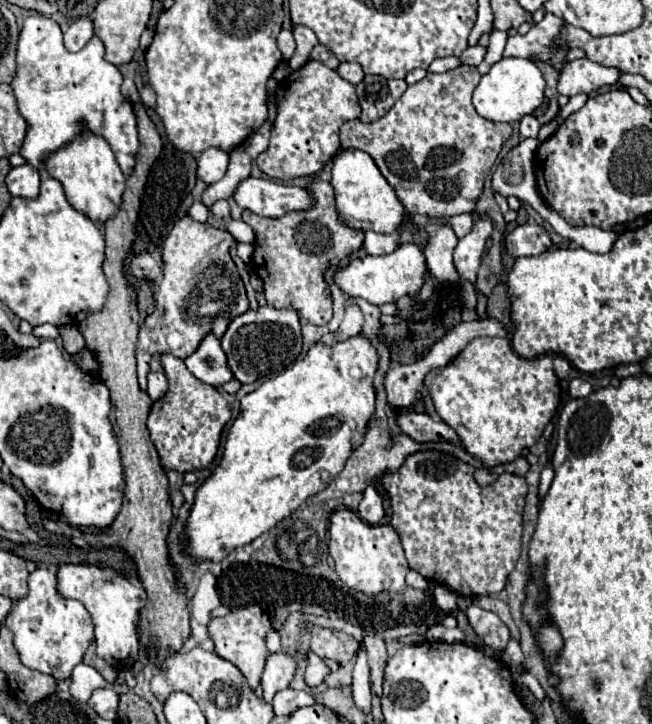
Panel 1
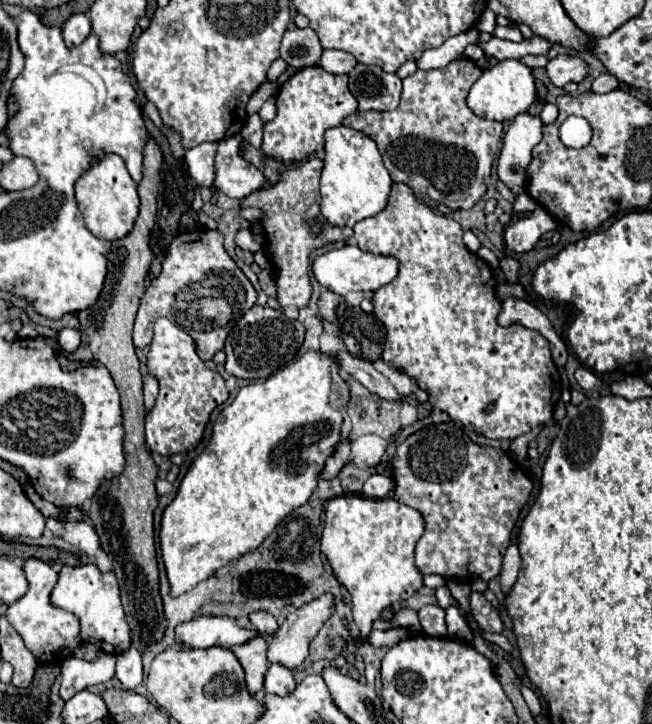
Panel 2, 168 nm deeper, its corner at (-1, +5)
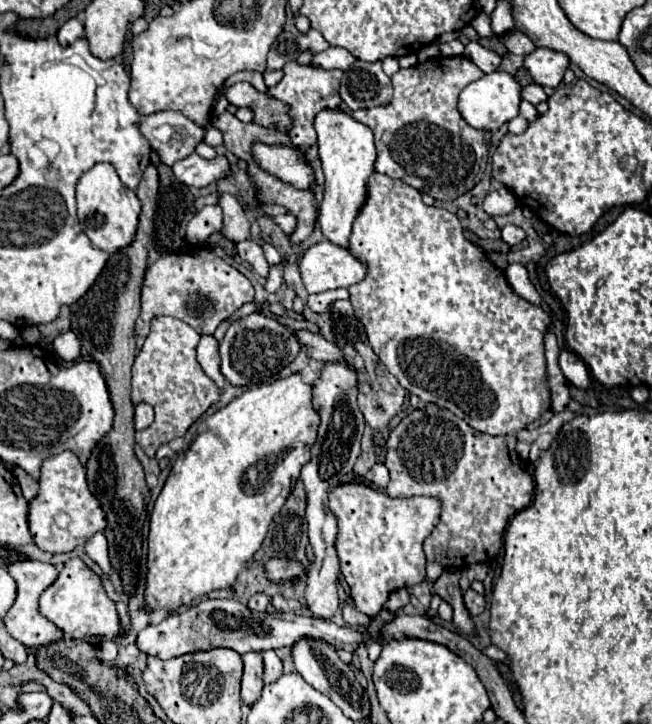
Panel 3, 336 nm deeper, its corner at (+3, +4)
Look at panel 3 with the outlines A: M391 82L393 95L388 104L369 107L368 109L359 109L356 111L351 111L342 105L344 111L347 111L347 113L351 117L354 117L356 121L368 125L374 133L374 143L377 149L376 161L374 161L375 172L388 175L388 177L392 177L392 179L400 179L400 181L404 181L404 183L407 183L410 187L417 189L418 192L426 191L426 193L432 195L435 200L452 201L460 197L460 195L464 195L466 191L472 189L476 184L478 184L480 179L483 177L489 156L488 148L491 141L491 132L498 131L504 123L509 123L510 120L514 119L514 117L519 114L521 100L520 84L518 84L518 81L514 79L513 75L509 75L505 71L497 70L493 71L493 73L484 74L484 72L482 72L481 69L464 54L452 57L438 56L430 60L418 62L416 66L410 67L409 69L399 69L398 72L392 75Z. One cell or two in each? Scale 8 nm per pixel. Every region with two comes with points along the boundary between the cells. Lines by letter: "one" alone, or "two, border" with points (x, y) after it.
A: two, border (484, 75), (472, 80), (459, 93), (456, 106), (459, 114), (471, 126), (490, 132)

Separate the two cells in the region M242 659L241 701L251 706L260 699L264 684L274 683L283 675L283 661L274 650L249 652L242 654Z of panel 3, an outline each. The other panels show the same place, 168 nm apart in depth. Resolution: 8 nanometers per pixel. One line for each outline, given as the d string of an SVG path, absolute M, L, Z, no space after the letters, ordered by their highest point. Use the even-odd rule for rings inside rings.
M274 650L261 652L263 660L263 682L274 683L283 675L283 661L278 658Z
M261 652L242 654L243 676L241 679L241 701L243 705L254 705L264 688L263 660Z

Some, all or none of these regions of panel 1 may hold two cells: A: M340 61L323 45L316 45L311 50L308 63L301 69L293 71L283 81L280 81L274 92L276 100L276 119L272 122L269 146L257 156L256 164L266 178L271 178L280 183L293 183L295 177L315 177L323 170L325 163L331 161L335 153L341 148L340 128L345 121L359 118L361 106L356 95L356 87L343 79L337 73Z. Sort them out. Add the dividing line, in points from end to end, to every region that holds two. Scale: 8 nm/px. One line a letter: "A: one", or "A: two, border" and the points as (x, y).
A: two, border (309, 60), (318, 59), (335, 70)

